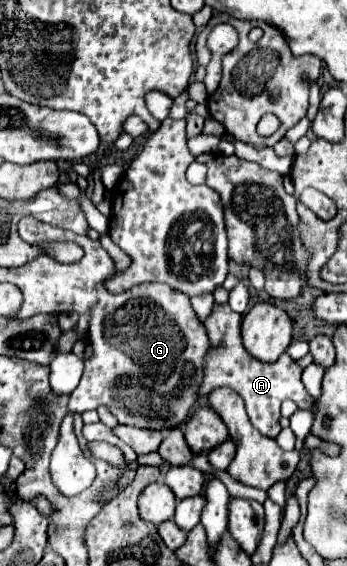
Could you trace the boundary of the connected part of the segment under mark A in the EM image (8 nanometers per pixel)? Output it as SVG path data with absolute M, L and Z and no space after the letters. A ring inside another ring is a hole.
M214 304L208 320L204 322L214 348L210 350L208 358L204 360L204 382L200 386L200 394L206 396L214 388L220 388L220 386L228 386L228 388L236 390L246 404L246 414L248 414L252 426L258 428L262 434L276 438L280 432L282 402L292 400L298 404L298 408L310 408L312 398L304 390L304 384L300 382L302 368L286 352L274 364L256 362L252 356L248 356L248 352L244 350L244 346L240 342L240 320L242 320L242 316L236 314L234 310L230 310L228 304Z

